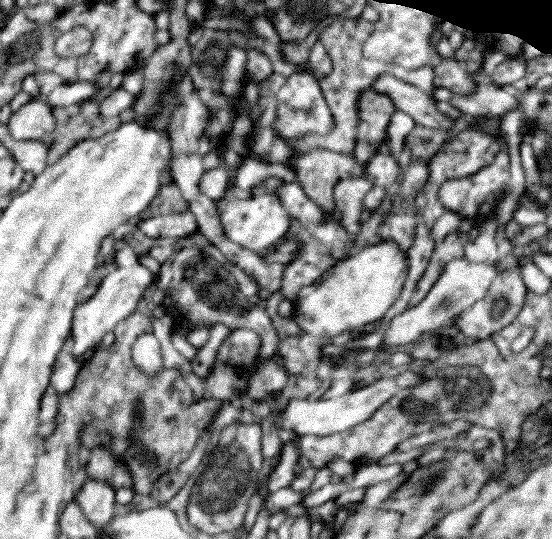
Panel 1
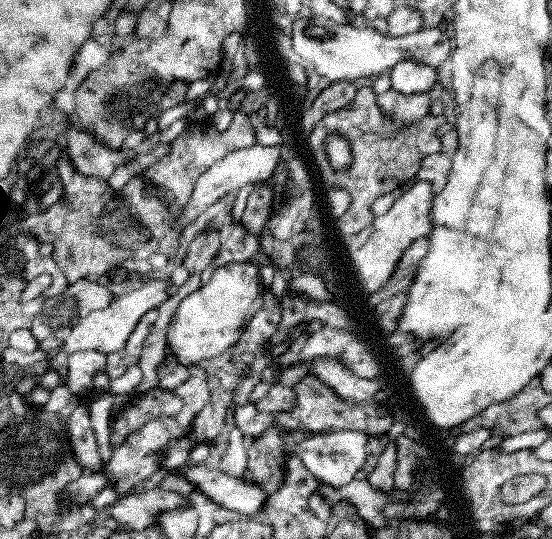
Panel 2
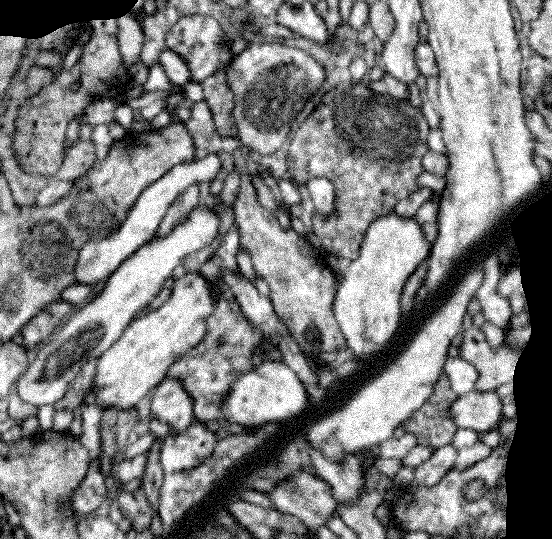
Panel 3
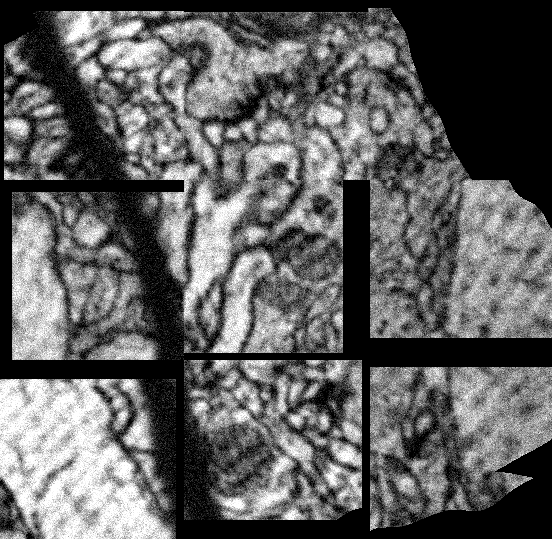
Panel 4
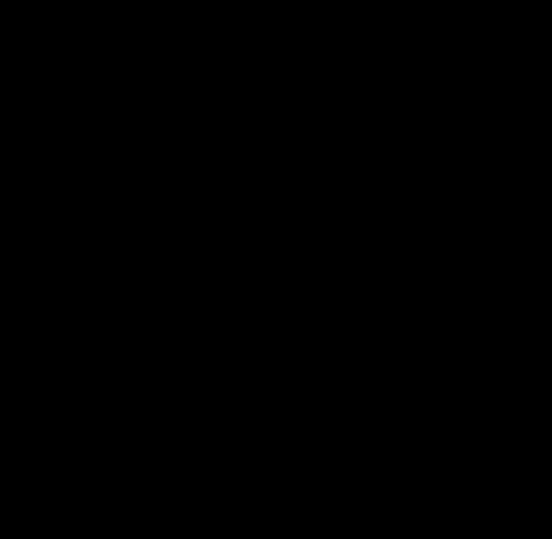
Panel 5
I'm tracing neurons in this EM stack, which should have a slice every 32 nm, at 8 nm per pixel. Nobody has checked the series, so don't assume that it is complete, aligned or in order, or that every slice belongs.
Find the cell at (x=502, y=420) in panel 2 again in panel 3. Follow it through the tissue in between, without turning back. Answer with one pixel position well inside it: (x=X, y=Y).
(x=434, y=426)

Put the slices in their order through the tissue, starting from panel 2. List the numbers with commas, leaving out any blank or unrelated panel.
2, 1, 4, 3

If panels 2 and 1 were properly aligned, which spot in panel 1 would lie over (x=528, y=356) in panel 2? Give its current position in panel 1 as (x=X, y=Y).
(x=56, y=189)

